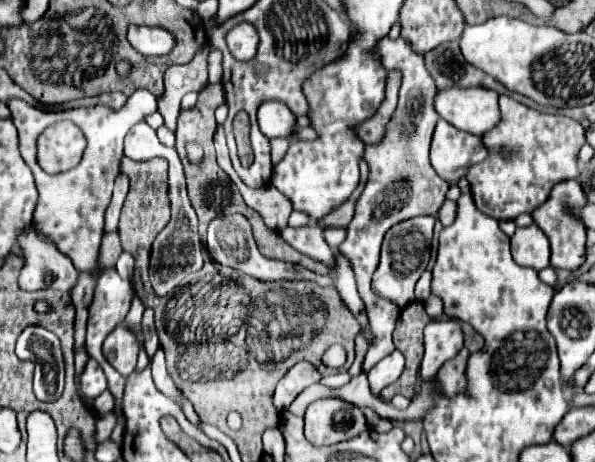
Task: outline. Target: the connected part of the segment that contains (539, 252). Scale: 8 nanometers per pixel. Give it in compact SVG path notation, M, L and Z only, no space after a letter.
M530 225L516 229L512 237L512 257L518 265L530 269L544 269L550 265L550 243L540 227Z

